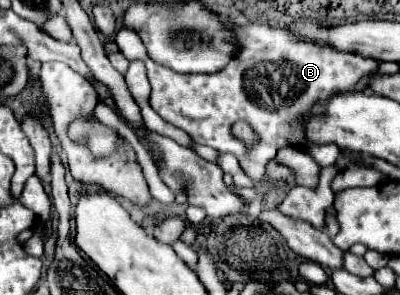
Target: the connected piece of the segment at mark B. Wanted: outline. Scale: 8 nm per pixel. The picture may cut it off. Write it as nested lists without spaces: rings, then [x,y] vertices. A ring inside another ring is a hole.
[[[250,23],[244,27],[240,27],[240,25],[232,25],[232,27],[238,35],[240,51],[238,51],[238,55],[234,55],[234,59],[228,63],[228,67],[224,71],[218,71],[214,75],[178,75],[178,73],[170,71],[168,67],[152,63],[152,59],[146,55],[146,49],[144,49],[138,33],[134,33],[132,29],[121,28],[115,37],[115,43],[119,47],[120,53],[128,61],[140,59],[146,65],[146,75],[152,85],[150,107],[164,121],[172,123],[178,129],[184,129],[192,137],[192,141],[196,141],[200,145],[208,145],[216,151],[234,153],[242,161],[242,169],[248,173],[250,179],[262,179],[266,159],[272,159],[272,155],[276,155],[278,147],[282,147],[282,145],[294,145],[294,147],[300,145],[300,149],[308,151],[322,167],[328,167],[330,163],[334,163],[340,151],[334,145],[328,145],[328,147],[308,145],[302,139],[302,119],[306,117],[308,109],[318,99],[338,93],[338,91],[346,91],[346,89],[354,87],[366,73],[378,69],[378,61],[372,57],[362,57],[360,53],[340,51],[332,45],[320,45],[320,43],[312,43],[306,39],[298,39],[286,27],[280,27],[280,25],[276,27],[276,25],[252,25]],[[238,121],[250,123],[250,127],[258,135],[258,143],[254,143],[250,149],[246,147],[246,143],[242,143],[240,139],[236,139],[232,135],[232,125]]]

